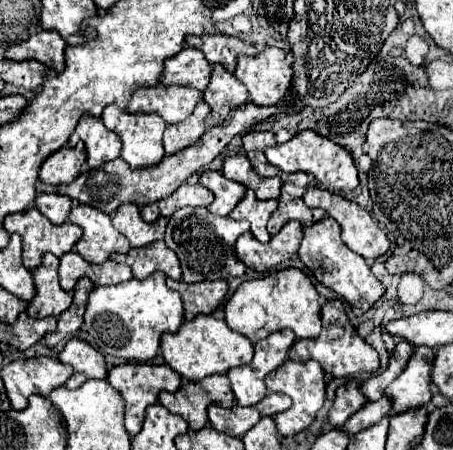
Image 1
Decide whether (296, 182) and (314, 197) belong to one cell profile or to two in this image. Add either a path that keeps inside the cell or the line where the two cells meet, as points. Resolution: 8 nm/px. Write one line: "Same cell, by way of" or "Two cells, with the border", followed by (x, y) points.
Two cells, with the border (308, 188), (305, 191), (305, 194), (303, 195), (303, 201), (305, 202), (305, 205), (310, 208), (321, 208), (322, 210), (326, 211), (327, 215)

